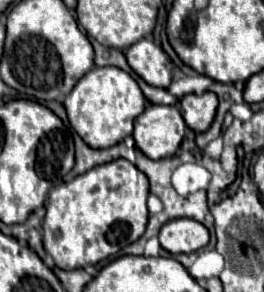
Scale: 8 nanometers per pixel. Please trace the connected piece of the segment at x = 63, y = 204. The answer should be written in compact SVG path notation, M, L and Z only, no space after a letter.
M117 158L113 162L101 164L91 168L85 174L75 176L71 182L63 182L49 192L47 198L47 214L43 218L43 246L47 254L55 260L61 270L75 270L87 264L97 264L103 258L117 254L121 248L139 240L147 226L147 194L149 194L149 180L147 176L137 170L129 160Z

